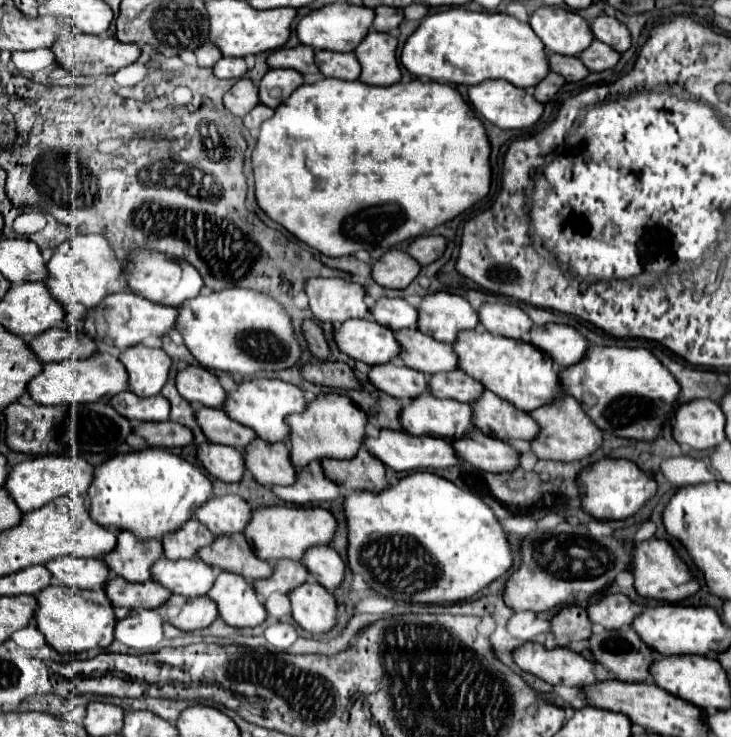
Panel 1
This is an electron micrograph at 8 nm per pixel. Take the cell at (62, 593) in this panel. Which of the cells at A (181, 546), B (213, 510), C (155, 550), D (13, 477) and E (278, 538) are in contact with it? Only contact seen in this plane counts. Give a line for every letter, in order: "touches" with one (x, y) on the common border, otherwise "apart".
A: apart
B: apart
C: apart
D: apart
E: apart

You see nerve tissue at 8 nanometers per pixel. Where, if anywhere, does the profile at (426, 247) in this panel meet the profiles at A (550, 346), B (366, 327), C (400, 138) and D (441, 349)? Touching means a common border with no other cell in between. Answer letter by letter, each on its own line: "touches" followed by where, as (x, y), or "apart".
A: apart
B: apart
C: touches (422, 235)
D: apart

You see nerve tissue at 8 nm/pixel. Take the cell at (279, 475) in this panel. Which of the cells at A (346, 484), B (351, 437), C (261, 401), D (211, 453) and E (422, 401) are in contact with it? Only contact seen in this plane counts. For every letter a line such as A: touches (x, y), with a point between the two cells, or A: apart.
A: apart
B: touches (289, 456)
C: touches (270, 441)
D: touches (243, 461)
E: apart

